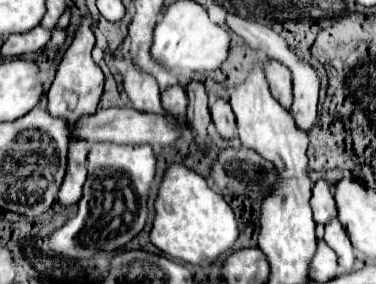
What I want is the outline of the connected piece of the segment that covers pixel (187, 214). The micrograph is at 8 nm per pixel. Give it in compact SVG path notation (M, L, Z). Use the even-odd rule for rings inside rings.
M170 163L164 171L154 201L154 223L150 241L168 257L182 259L192 265L212 265L224 251L232 249L238 239L238 225L232 207L222 195L212 191L202 175L180 163Z

